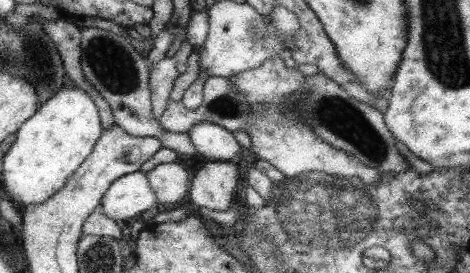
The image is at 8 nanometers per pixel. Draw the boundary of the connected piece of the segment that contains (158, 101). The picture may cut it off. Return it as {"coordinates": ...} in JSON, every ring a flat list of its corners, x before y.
{"coordinates":[[166,57,149,66,152,112,157,121,167,109,169,93,173,89,175,78,180,75,179,71,177,71,176,63,175,58]]}

